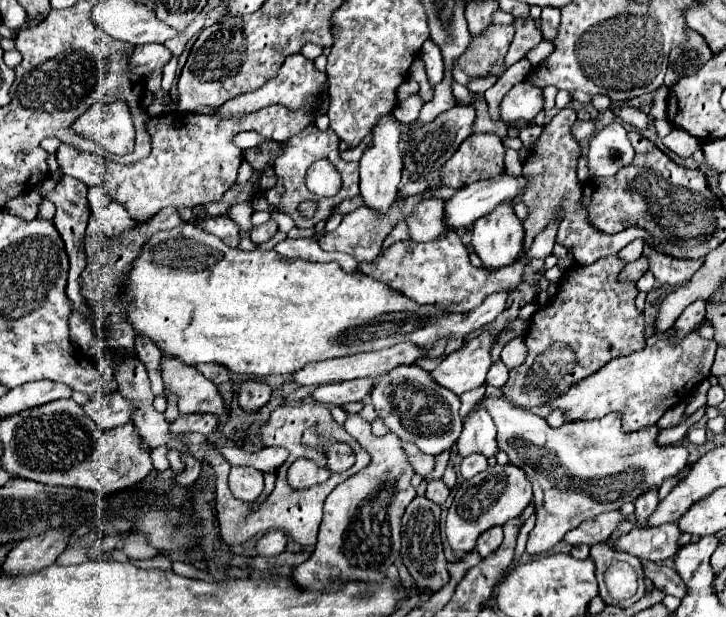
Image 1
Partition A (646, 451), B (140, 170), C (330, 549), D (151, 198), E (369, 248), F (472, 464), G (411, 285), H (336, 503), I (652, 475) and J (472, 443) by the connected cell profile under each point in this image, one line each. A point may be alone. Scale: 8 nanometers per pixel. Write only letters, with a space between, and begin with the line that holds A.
A I
B D
C H
E
F
G
J

